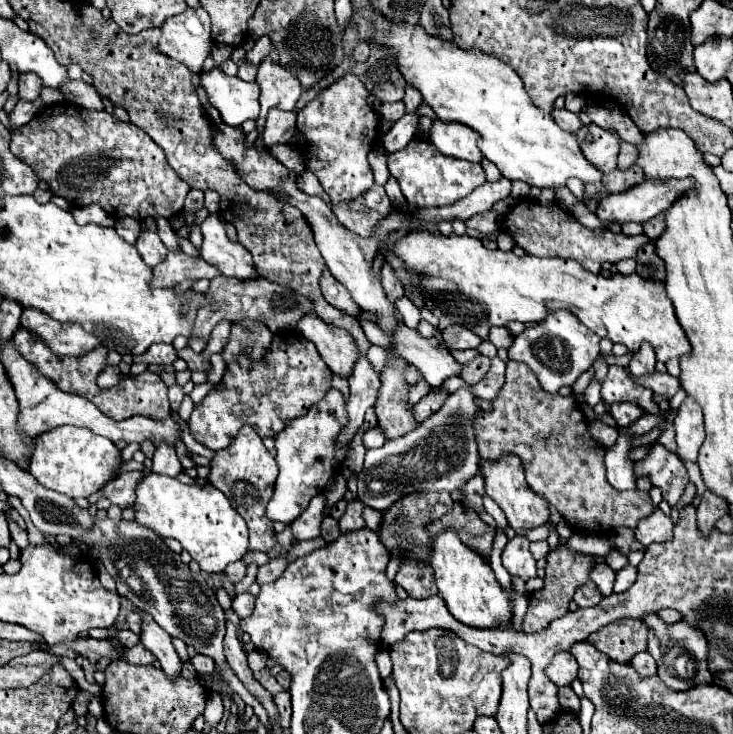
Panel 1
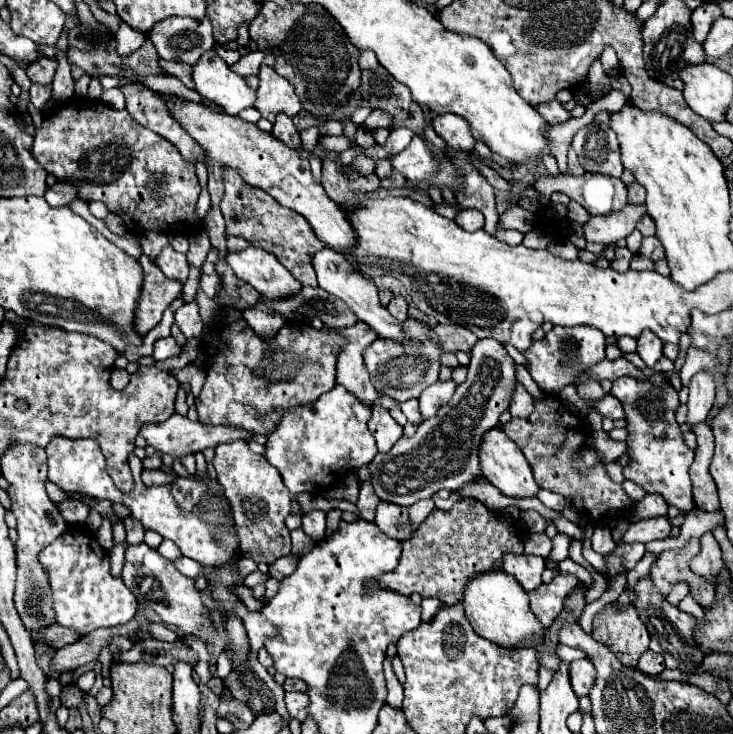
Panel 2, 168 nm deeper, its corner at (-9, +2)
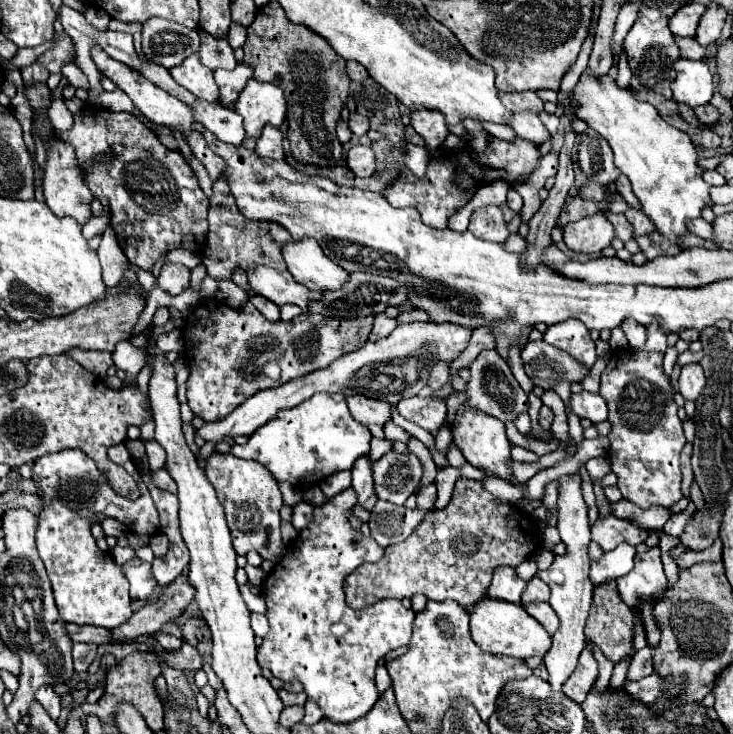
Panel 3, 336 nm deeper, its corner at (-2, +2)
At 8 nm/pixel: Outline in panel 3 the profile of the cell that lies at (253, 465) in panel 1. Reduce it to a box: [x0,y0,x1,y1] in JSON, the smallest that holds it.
[206,454,286,562]

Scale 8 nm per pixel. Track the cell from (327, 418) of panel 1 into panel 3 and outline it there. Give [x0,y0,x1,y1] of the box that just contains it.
[228,394,370,490]

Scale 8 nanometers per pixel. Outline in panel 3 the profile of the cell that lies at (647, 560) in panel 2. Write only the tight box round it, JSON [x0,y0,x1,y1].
[663,501,695,536]

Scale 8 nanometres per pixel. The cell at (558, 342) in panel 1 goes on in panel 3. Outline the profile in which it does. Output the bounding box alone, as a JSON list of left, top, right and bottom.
[544,320,598,368]

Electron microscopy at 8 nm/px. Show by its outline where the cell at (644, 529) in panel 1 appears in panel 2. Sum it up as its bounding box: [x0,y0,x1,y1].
[623,516,671,544]

